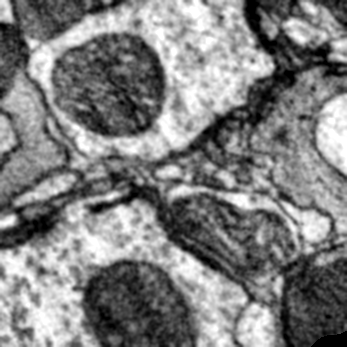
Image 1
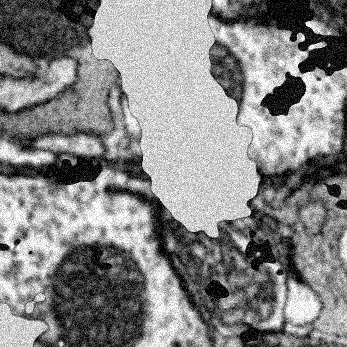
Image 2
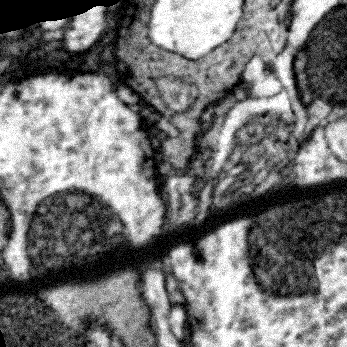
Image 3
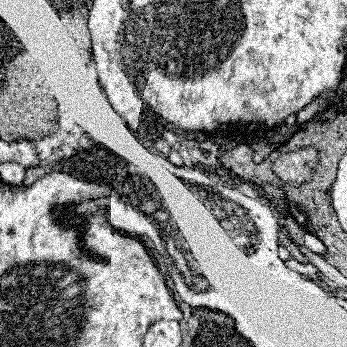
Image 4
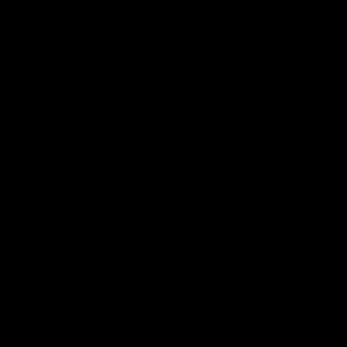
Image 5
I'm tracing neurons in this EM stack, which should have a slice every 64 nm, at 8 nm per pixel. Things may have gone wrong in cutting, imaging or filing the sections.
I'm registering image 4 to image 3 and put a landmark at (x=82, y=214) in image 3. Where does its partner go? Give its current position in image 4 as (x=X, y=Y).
(x=219, y=31)

